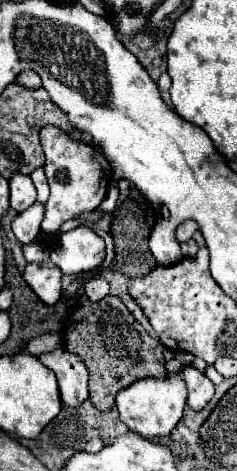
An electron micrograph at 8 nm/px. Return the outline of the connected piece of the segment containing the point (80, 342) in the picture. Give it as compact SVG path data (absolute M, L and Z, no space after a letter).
M82 295L76 305L72 307L64 323L62 345L84 361L90 375L90 403L98 411L110 411L114 407L118 391L126 389L134 381L166 375L162 355L164 345L144 331L144 327L130 315L126 305L118 297L108 295L102 301L94 303L86 295Z

